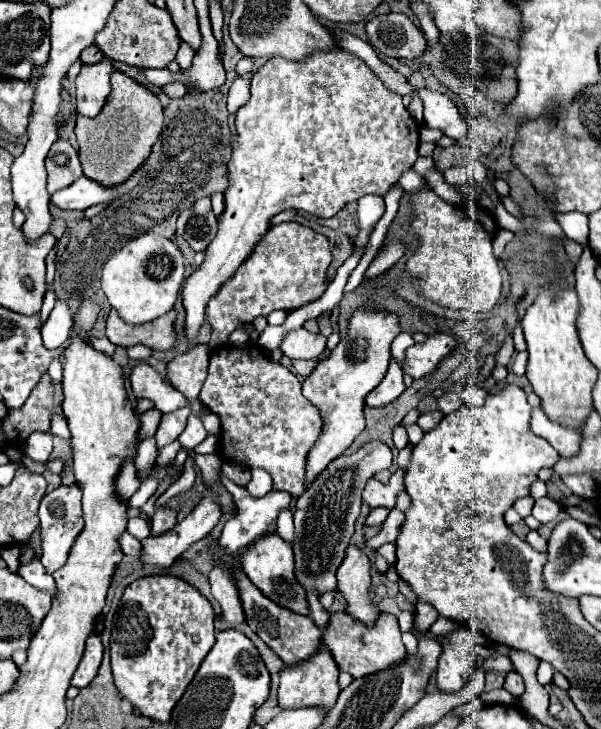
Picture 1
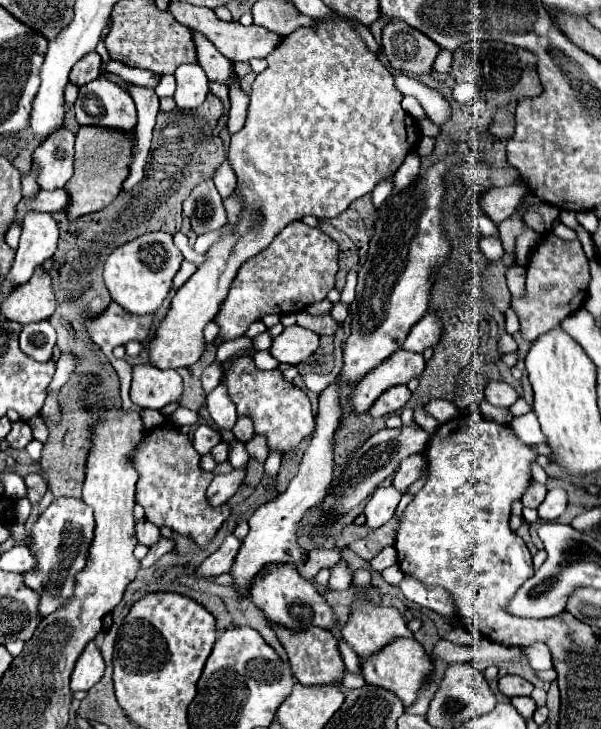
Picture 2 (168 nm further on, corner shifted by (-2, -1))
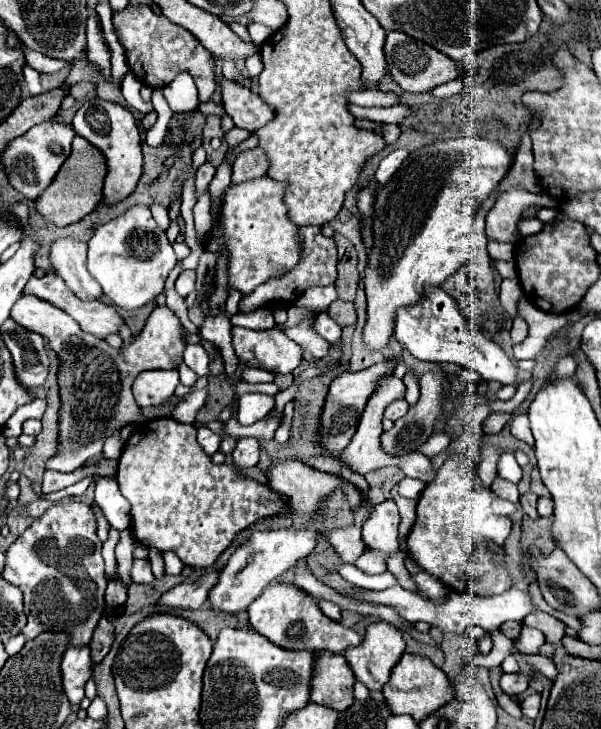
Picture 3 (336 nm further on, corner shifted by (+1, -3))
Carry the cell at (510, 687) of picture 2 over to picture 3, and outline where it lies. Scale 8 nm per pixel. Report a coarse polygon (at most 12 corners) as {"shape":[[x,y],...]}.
{"shape":[[535,671],[501,675],[501,689],[519,695],[529,687]]}

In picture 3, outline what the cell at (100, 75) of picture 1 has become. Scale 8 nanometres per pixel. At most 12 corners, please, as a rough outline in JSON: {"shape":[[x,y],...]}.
{"shape":[[103,99],[81,105],[77,135],[107,163],[101,203],[117,205],[143,173],[129,109]]}

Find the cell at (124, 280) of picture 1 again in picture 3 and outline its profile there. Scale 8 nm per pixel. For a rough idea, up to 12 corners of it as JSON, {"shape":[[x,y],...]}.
{"shape":[[145,205],[99,225],[87,271],[121,309],[157,297],[173,245]]}

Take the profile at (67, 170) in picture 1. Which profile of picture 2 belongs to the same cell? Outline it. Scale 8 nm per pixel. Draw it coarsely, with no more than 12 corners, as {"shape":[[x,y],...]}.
{"shape":[[52,133],[34,151],[40,187],[64,187],[74,175],[74,135]]}

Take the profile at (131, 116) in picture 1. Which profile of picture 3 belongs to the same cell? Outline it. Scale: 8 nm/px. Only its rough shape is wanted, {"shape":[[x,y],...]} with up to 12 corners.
{"shape":[[83,137],[35,209],[57,227],[95,211],[103,155]]}

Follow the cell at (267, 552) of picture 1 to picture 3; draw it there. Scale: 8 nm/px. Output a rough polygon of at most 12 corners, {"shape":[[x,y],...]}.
{"shape":[[271,583],[249,623],[291,651],[343,653],[363,637],[305,591]]}

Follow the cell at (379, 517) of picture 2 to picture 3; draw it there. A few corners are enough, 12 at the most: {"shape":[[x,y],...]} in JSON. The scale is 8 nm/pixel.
{"shape":[[393,499],[375,505],[363,525],[369,551],[357,567],[387,571],[399,551],[399,509]]}

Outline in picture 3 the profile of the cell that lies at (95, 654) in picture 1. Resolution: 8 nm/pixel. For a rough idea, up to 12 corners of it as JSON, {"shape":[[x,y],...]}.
{"shape":[[69,645],[61,657],[63,689],[71,705],[85,697],[89,647]]}

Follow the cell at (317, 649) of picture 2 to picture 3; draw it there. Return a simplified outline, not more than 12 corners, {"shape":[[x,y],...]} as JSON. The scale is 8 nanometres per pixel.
{"shape":[[315,651],[311,701],[353,705],[355,675],[343,655]]}

